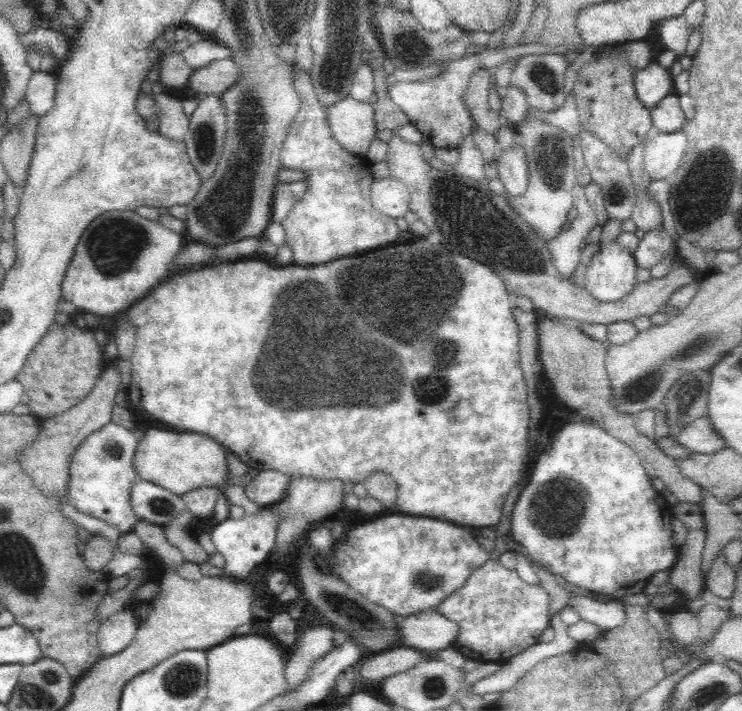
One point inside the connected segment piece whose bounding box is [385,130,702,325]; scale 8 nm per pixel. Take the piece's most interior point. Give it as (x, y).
(463, 213)

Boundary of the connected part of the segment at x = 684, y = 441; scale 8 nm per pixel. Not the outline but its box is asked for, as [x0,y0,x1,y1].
[676,415,726,454]

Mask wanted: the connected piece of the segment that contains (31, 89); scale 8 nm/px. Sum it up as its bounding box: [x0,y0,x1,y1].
[25,71,57,117]

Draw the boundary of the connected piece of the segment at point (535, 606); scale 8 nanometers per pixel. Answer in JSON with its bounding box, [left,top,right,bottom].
[437,559,550,664]

